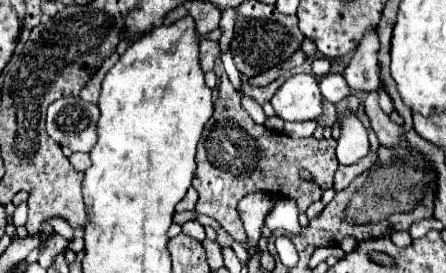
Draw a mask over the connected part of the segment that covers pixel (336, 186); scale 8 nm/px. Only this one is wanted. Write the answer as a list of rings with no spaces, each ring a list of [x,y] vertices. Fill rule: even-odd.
[[[369,152],[363,160],[359,160],[357,164],[351,164],[351,166],[339,166],[337,172],[335,172],[335,182],[333,182],[333,190],[339,192],[343,190],[345,186],[349,186],[349,182],[353,178],[357,178],[359,174],[363,174],[365,170],[369,170],[373,164],[377,162],[377,152]]]

